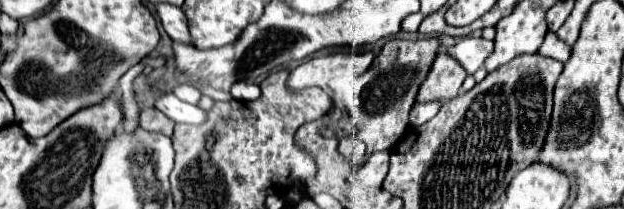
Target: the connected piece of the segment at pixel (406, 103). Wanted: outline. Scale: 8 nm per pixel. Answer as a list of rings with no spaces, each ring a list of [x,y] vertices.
[[[389,40],[371,68],[365,70],[365,86],[361,92],[361,106],[357,112],[343,112],[351,122],[351,134],[361,136],[367,144],[367,154],[391,150],[409,126],[409,110],[415,104],[419,86],[427,78],[431,64],[439,52],[439,40]]]

